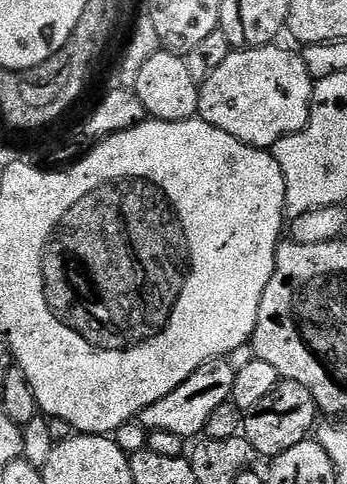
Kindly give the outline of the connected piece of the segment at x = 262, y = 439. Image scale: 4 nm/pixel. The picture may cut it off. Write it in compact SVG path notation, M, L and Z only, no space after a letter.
M281 379L278 380L275 391L271 391L271 395L266 395L259 403L255 403L253 409L248 410L243 436L254 454L261 456L262 453L266 459L272 459L295 447L295 443L310 440L318 424L317 417L319 418L319 410L311 391L307 391L303 383Z

